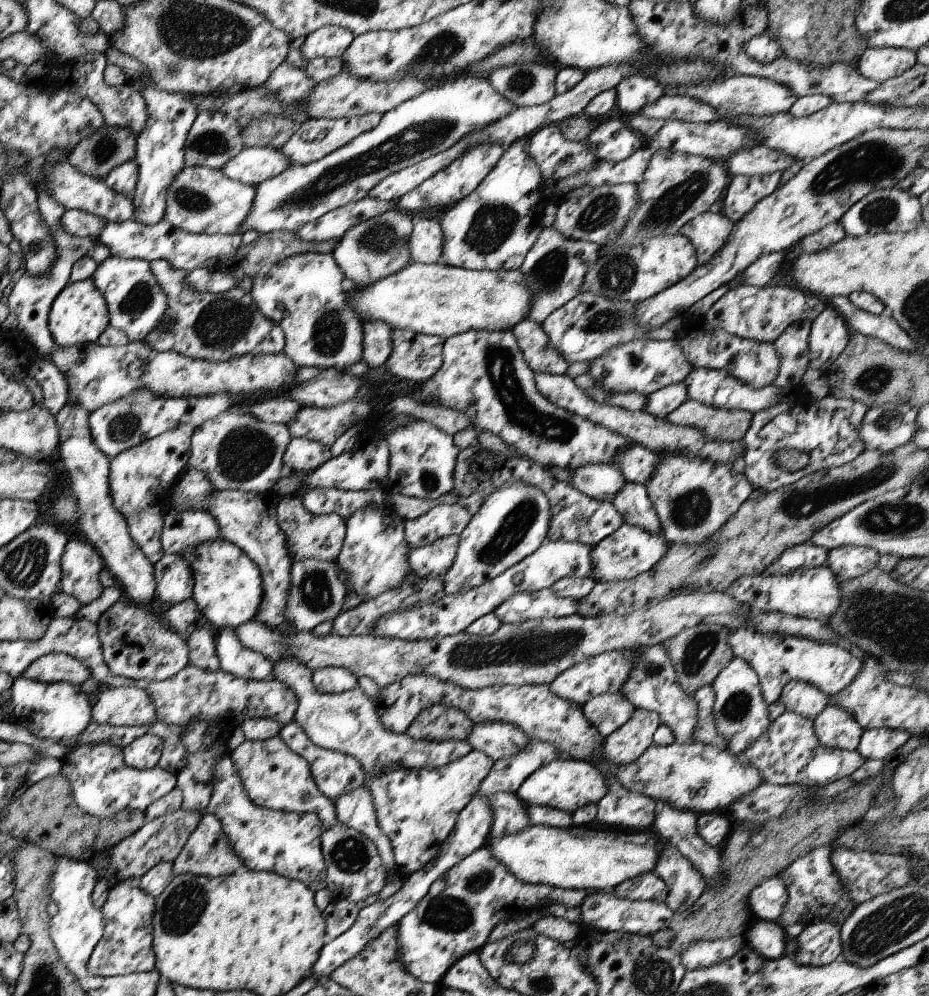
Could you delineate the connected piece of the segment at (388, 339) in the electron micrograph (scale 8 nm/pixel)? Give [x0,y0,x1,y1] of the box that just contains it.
[362,322,392,368]

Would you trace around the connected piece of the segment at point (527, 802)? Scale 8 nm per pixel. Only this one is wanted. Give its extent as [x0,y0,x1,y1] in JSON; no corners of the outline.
[517,760,606,813]

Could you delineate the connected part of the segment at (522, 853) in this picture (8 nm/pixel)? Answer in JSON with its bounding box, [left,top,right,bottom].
[486,825,662,893]

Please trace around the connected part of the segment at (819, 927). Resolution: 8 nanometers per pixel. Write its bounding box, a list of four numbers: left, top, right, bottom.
[796,918,843,966]

